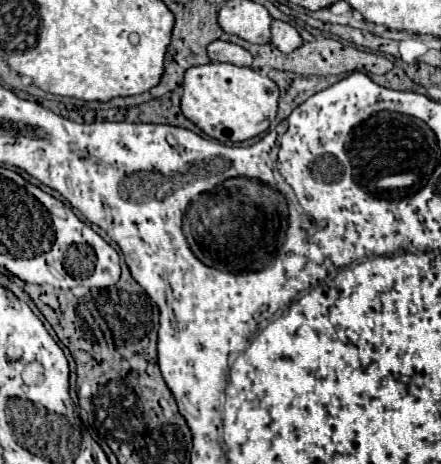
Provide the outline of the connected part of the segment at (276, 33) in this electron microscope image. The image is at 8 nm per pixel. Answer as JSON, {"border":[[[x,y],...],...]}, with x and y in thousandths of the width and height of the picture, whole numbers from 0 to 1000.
{"border":[[[619,43],[615,47],[615,95],[628,99],[637,112],[655,116],[655,112],[673,108],[687,95],[687,86],[660,52],[651,52],[642,43]]]}

